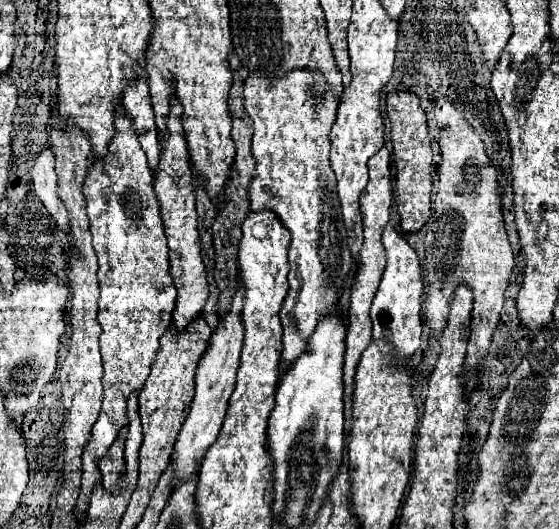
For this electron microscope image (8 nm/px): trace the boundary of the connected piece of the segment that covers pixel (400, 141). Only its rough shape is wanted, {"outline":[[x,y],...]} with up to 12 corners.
{"outline":[[390,91],[400,225],[430,219],[436,165],[418,95]]}

